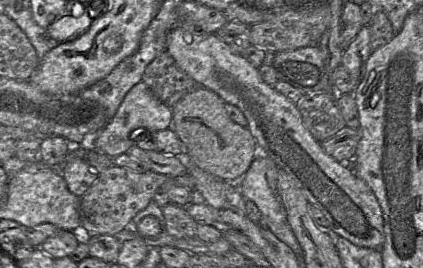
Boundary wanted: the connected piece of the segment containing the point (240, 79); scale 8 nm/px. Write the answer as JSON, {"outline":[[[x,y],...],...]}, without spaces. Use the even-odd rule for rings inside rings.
{"outline":[[[176,27],[166,38],[165,50],[173,57],[177,66],[189,75],[199,87],[218,94],[225,103],[237,106],[247,119],[247,128],[256,140],[258,151],[271,158],[278,168],[289,174],[310,204],[317,206],[330,222],[335,232],[353,244],[372,249],[381,249],[384,243],[384,219],[380,204],[368,184],[359,178],[347,162],[338,162],[328,155],[302,121],[298,107],[274,87],[265,83],[258,68],[242,54],[233,51],[215,33],[195,28]]]}

